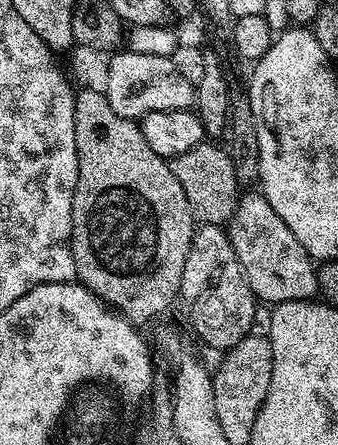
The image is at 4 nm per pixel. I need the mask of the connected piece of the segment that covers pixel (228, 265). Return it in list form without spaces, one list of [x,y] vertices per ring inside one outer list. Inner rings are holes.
[[[220,224],[196,226],[191,248],[185,257],[185,273],[181,277],[179,293],[181,303],[187,306],[192,329],[209,346],[216,347],[219,353],[230,351],[233,345],[237,345],[237,341],[252,334],[257,300],[237,261],[231,238]]]

